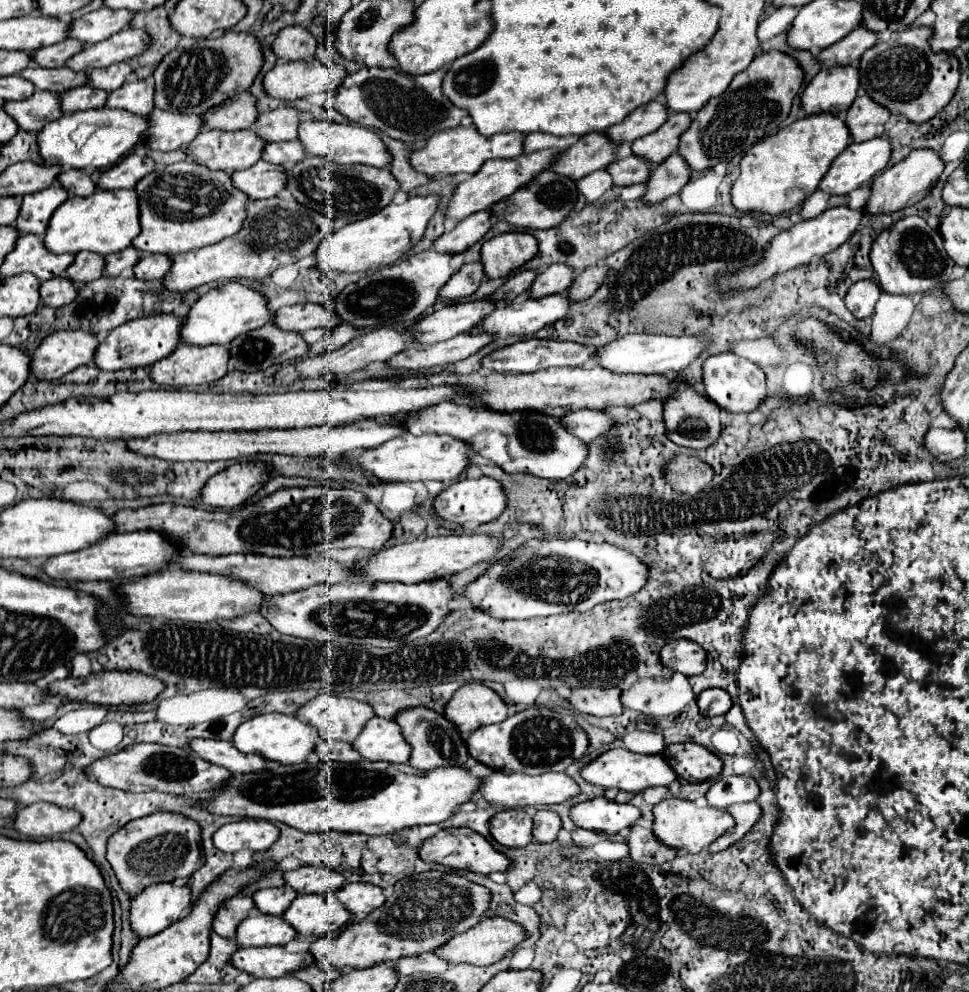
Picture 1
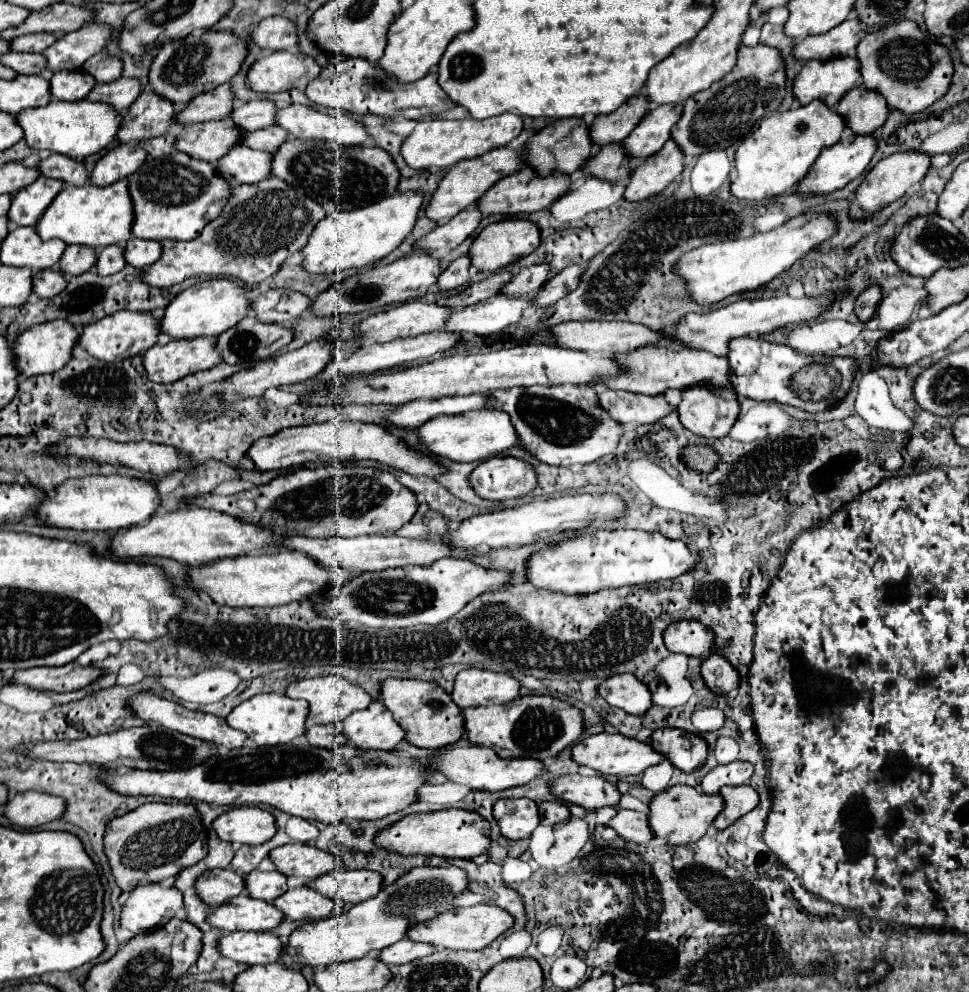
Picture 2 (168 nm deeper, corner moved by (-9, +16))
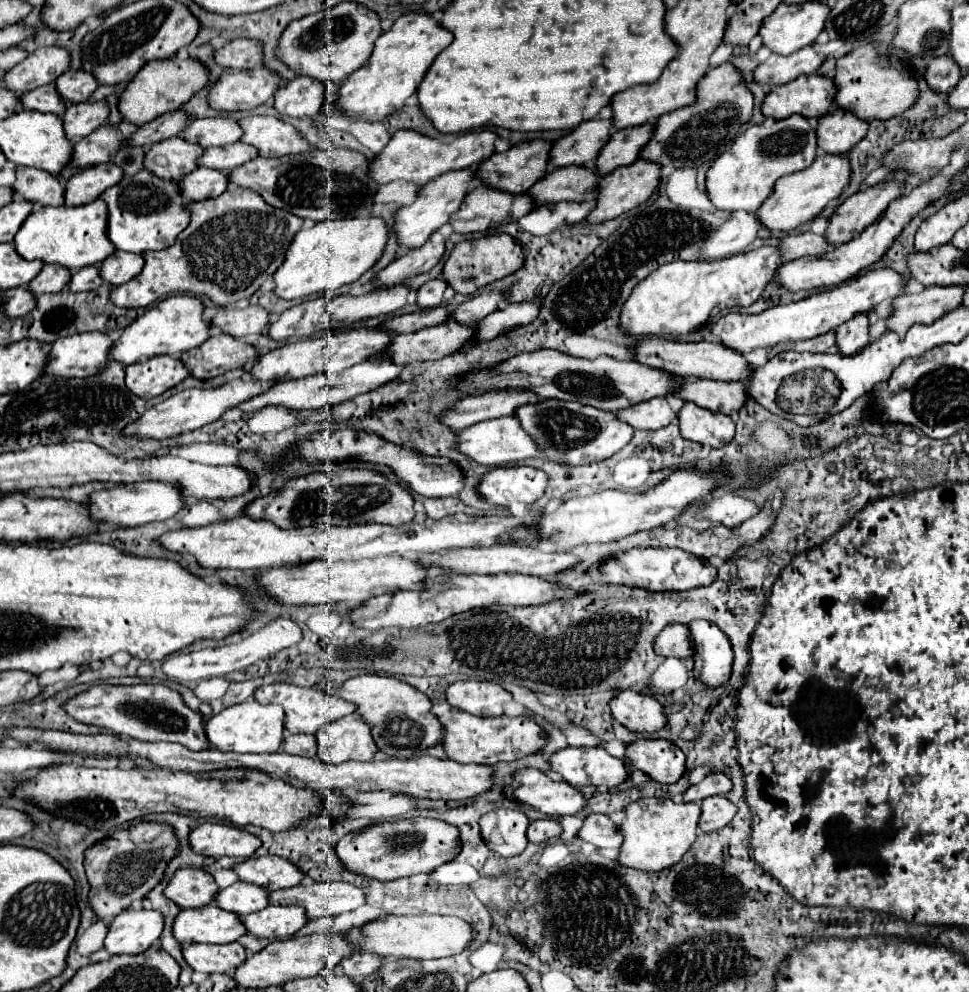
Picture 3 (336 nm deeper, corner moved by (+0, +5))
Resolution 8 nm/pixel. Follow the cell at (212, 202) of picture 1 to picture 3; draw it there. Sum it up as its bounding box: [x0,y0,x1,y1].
[101,169,191,253]

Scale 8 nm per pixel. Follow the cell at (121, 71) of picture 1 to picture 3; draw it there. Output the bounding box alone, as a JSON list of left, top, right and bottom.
[55,69,99,105]

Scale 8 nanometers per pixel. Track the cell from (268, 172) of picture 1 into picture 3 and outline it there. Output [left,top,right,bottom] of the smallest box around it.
[179,167,229,201]

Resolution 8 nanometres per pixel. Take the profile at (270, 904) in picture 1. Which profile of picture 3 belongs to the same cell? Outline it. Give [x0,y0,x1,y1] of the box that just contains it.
[215,881,269,915]

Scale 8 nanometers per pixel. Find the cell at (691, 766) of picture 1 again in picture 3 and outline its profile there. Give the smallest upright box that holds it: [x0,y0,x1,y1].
[627,739,685,783]

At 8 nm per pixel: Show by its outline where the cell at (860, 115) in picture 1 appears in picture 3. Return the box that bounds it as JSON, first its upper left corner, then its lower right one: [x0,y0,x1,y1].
[819,107,867,153]

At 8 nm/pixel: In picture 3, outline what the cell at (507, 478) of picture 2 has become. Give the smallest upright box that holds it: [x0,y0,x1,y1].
[479,467,547,507]

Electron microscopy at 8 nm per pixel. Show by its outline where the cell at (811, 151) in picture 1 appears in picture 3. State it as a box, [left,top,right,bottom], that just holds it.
[707,115,817,211]

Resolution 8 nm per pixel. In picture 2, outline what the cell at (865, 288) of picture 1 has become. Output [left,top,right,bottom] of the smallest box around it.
[854,286,882,322]

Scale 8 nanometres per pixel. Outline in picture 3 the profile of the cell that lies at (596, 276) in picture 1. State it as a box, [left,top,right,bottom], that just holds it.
[475,299,541,341]

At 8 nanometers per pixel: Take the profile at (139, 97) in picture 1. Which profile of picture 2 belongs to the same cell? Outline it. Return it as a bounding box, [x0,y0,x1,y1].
[86,76,140,114]

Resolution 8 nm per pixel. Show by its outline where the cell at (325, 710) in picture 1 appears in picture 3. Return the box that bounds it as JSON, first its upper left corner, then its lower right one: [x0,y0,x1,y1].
[255,683,355,735]

